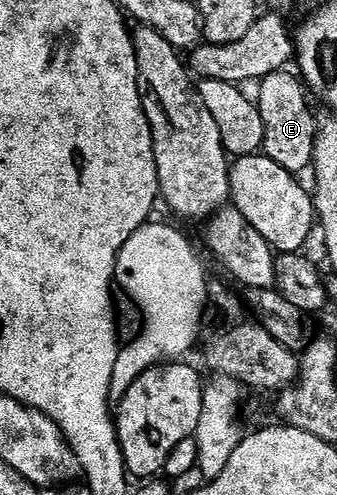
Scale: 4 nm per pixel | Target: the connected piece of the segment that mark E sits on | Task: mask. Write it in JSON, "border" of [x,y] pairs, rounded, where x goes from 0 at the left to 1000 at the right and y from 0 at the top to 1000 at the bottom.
{"border":[[[834,141],[769,164],[766,212],[786,251],[780,313],[834,331],[855,347],[890,352],[899,339],[923,341],[932,331],[944,240],[926,228],[926,210],[914,204],[920,186],[905,164],[869,145]]]}

